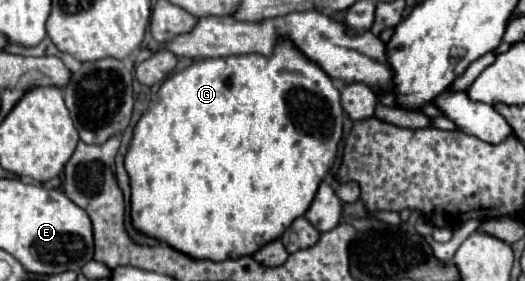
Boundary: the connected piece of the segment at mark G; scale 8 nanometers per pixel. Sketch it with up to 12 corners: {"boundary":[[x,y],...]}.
{"boundary":[[291,40],[169,76],[133,226],[239,258],[311,206],[339,90]]}

